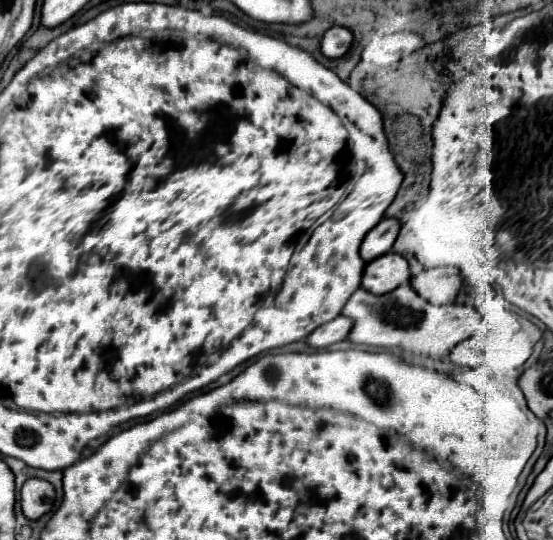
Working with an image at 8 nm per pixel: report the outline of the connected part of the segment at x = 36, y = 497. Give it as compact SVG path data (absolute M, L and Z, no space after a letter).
M28 479L20 495L22 495L22 511L32 521L46 515L56 499L54 487L44 479Z

